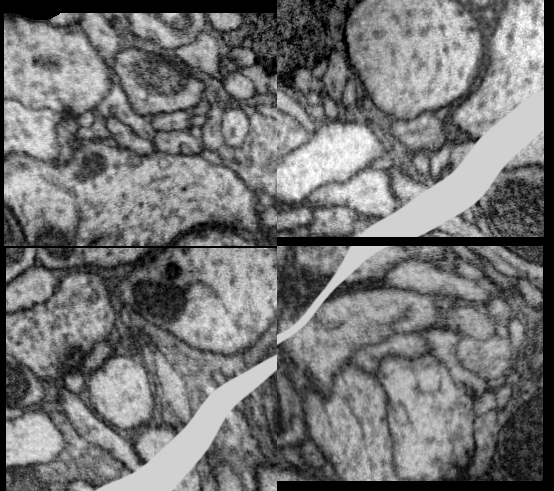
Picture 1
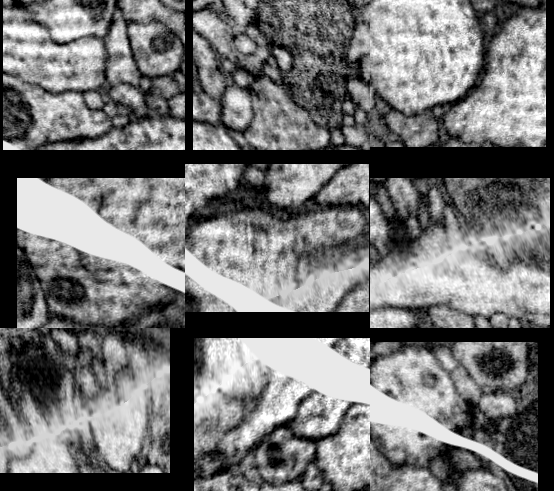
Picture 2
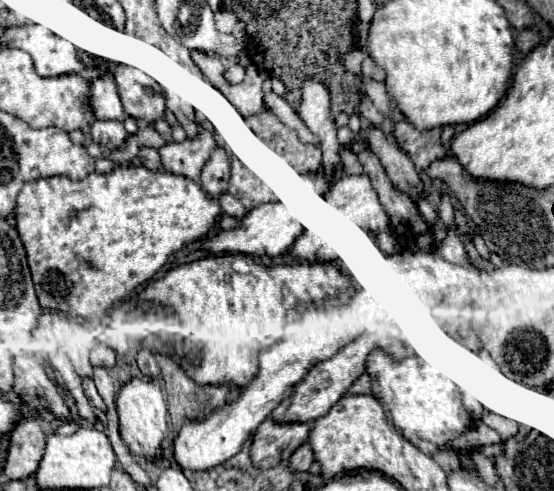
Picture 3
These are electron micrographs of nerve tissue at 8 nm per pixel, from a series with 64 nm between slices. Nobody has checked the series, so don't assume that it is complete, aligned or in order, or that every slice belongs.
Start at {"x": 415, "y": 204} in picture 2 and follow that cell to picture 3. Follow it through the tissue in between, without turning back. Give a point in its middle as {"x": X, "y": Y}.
{"x": 401, "y": 171}

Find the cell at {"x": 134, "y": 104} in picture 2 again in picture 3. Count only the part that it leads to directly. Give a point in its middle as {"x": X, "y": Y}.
{"x": 108, "y": 135}

